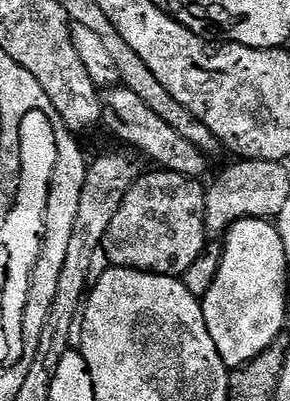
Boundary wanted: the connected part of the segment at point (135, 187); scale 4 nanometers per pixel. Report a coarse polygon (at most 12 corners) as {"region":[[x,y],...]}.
{"region":[[142,173],[103,237],[114,267],[179,278],[207,243],[206,189]]}

